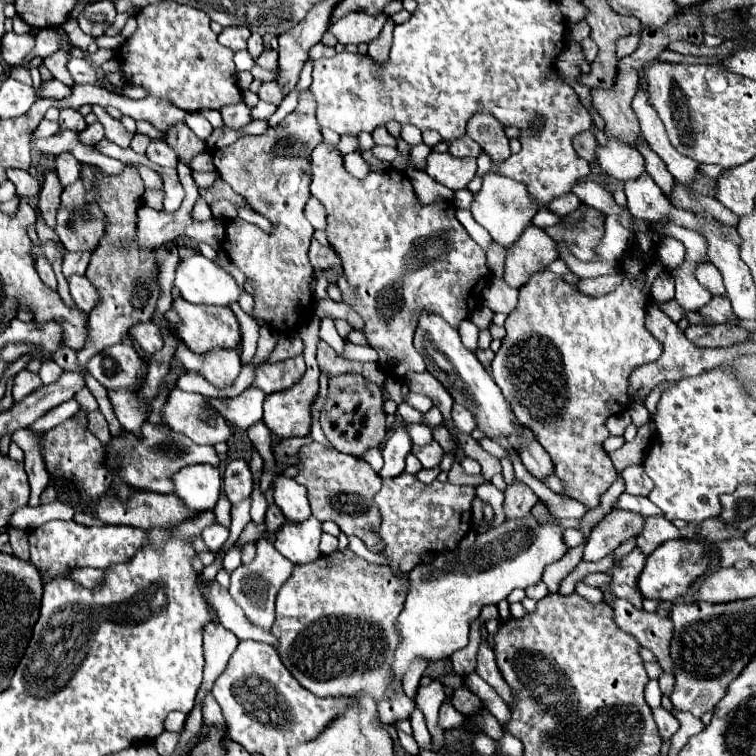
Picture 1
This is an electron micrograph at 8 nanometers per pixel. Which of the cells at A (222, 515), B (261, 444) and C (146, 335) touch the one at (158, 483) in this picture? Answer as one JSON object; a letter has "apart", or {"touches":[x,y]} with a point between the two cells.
{"A":"apart","B":"apart","C":"apart"}

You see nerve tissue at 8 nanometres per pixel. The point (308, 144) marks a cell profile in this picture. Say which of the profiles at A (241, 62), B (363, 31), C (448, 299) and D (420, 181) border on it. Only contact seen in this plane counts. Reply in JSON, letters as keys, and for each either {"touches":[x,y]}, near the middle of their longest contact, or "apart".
{"A":"apart","B":"apart","C":{"touches":[310,168]},"D":"apart"}

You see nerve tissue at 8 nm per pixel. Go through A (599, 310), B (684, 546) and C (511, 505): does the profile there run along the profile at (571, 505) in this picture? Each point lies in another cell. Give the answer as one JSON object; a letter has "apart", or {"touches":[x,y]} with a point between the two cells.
{"A":{"touches":[579,502]},"B":"apart","C":{"touches":[529,487]}}

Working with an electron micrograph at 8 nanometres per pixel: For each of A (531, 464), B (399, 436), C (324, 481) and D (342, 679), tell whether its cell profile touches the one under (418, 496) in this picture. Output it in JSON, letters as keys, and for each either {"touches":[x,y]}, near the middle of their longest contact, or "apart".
{"A":"apart","B":{"touches":[394,476]},"C":{"touches":[380,517]},"D":{"touches":[396,570]}}

